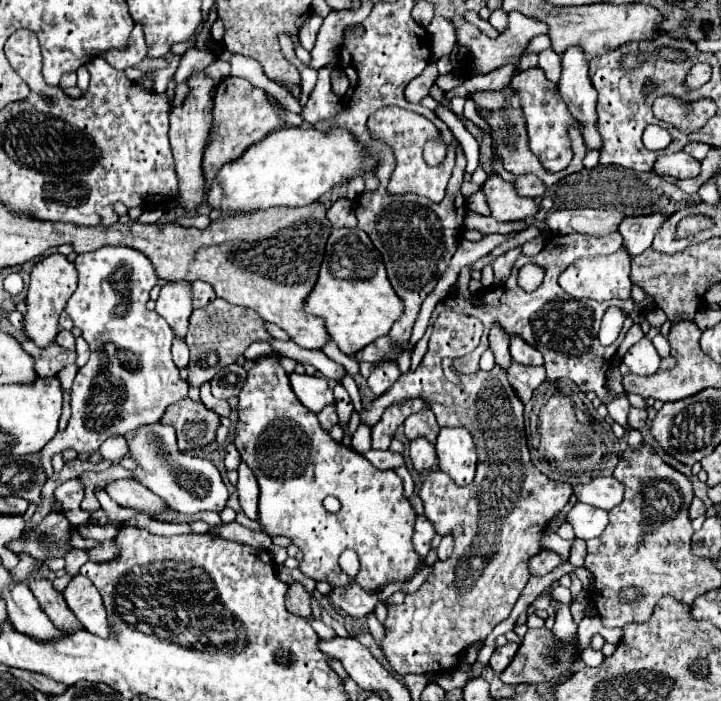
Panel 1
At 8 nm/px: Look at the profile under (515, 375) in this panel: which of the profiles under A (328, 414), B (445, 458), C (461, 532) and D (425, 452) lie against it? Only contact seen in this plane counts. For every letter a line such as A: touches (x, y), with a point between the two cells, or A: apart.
A: apart
B: apart
C: touches (513, 388)
D: apart

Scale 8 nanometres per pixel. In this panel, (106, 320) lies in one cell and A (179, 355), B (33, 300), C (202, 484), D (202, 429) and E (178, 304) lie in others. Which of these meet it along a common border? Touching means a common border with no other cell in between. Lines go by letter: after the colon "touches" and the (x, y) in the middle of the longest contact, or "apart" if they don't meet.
A: touches (171, 354)
B: touches (76, 287)
C: touches (141, 426)
D: touches (171, 404)
E: touches (164, 320)

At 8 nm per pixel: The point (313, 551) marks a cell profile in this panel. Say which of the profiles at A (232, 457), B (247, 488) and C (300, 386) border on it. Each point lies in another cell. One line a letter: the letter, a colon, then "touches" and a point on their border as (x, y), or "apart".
A: touches (238, 451)
B: touches (258, 486)
C: touches (297, 398)

